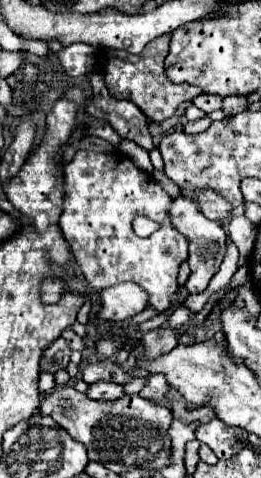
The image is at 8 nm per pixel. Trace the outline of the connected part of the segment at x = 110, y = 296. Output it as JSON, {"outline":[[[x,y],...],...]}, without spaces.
{"outline":[[[121,282],[119,286],[109,286],[101,290],[97,296],[101,302],[97,318],[111,322],[121,322],[125,318],[139,314],[141,310],[145,310],[147,302],[145,290],[133,282]]]}

